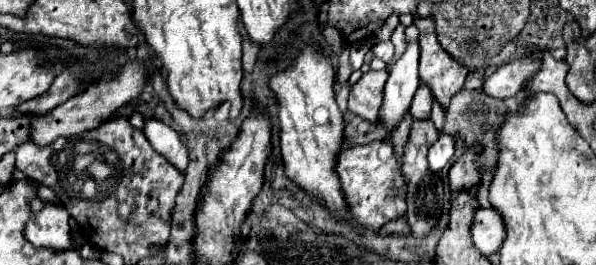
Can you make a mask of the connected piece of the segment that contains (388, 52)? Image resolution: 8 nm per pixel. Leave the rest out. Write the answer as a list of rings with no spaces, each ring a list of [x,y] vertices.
[[[392,41],[376,43],[376,45],[372,47],[372,51],[374,51],[374,55],[376,55],[378,59],[382,59],[384,63],[390,63],[392,57],[394,57],[394,45],[392,45]]]

